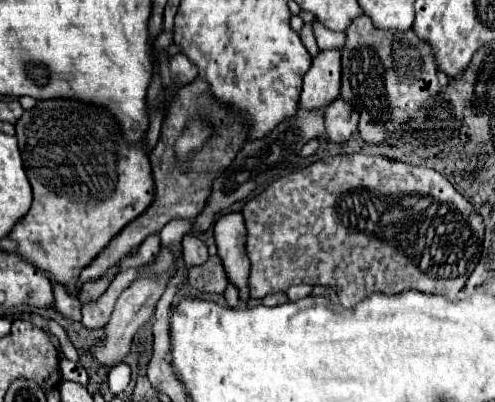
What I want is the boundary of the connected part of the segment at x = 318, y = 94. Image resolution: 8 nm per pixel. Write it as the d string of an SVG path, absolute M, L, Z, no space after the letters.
M320 52L304 76L300 106L318 110L332 104L340 94L340 52Z

